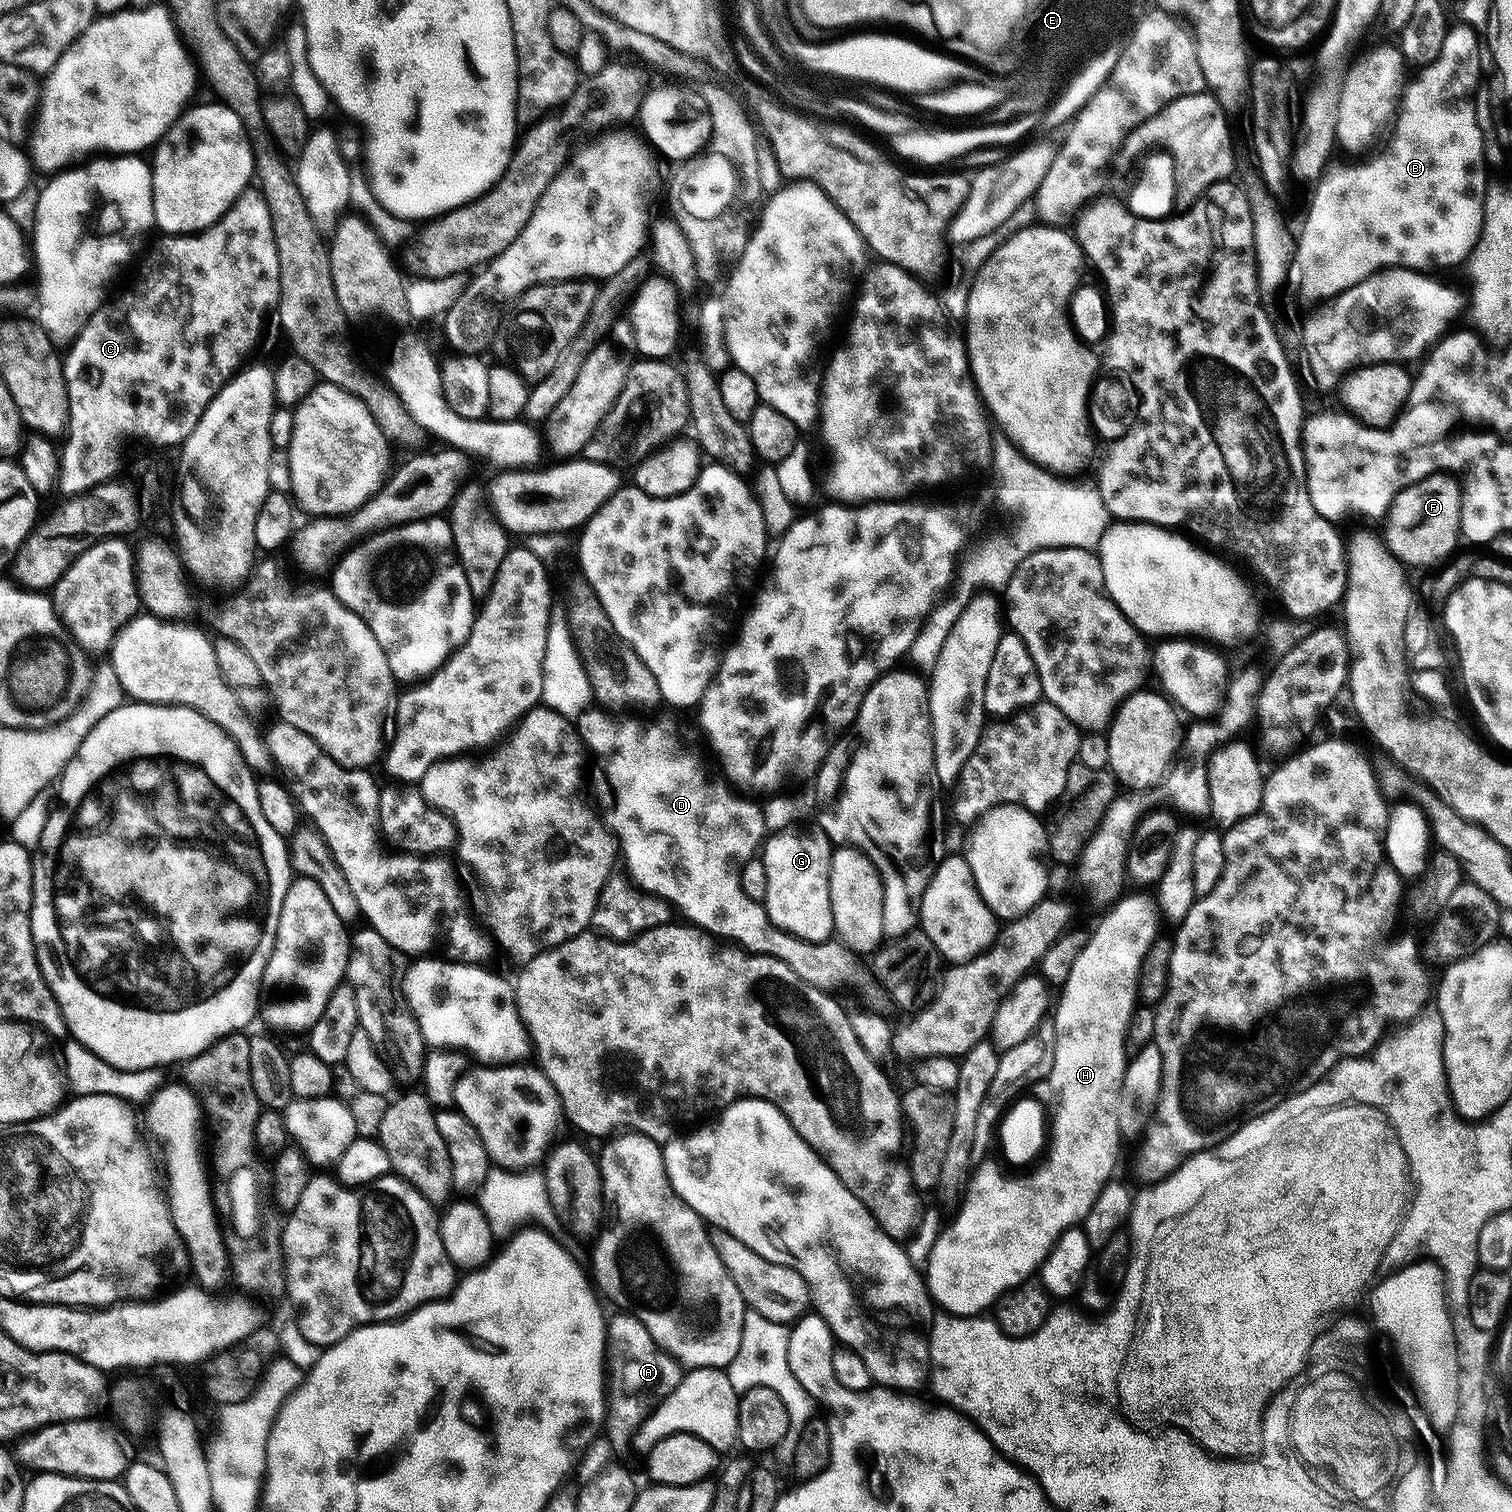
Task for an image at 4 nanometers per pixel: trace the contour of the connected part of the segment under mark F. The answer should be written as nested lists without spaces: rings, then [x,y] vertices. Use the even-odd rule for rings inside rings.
[[[1447,471],[1433,472],[1431,476],[1422,478],[1417,484],[1411,484],[1409,488],[1403,488],[1396,493],[1395,502],[1389,508],[1386,523],[1383,525],[1385,528],[1384,532],[1382,531],[1382,539],[1401,564],[1405,566],[1413,564],[1416,568],[1422,567],[1423,564],[1439,565],[1457,551],[1456,543],[1460,540],[1460,516],[1465,515],[1464,493],[1461,481],[1459,483],[1452,476],[1455,475]]]

